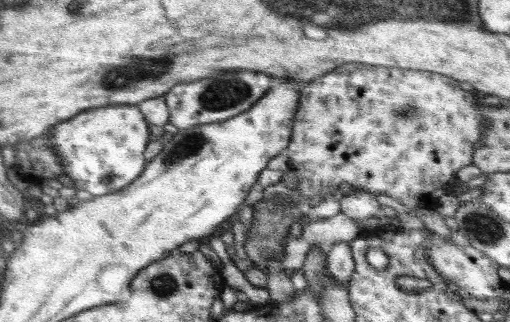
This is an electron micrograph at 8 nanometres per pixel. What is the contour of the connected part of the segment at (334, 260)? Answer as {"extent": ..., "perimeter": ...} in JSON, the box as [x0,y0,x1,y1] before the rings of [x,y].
{"extent":[326,242,355,287],"perimeter":[[[350,242],[335,243],[327,252],[326,272],[334,280],[334,284],[348,287],[351,275],[355,270],[355,261],[350,251]]]}

